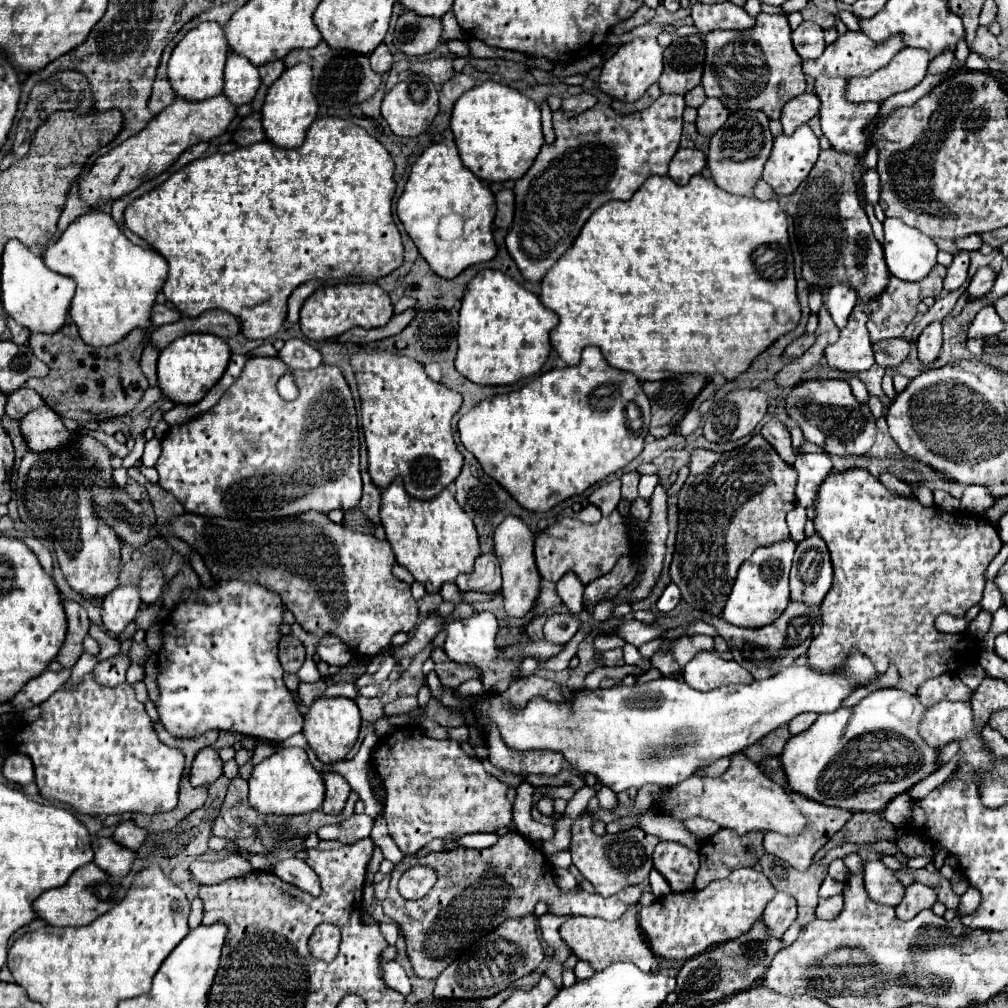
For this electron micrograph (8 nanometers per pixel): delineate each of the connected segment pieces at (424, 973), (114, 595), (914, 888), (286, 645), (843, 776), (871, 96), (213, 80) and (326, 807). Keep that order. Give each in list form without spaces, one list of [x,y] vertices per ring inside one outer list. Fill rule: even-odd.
[[[507,832],[495,846],[485,850],[457,848],[453,852],[431,852],[427,856],[405,856],[391,874],[389,894],[383,910],[403,930],[407,956],[415,976],[435,980],[465,944],[475,944],[493,932],[507,918],[521,918],[533,912],[537,902],[547,902],[551,912],[565,916],[599,916],[603,920],[619,920],[629,904],[637,904],[643,890],[639,886],[603,898],[585,890],[563,892],[553,880],[553,868],[545,854],[537,850],[519,832]],[[415,864],[433,864],[439,874],[433,890],[421,900],[405,900],[397,892],[397,882],[405,870]]]
[[[127,584],[127,586],[119,586],[117,590],[113,590],[103,600],[101,618],[103,618],[105,630],[119,636],[125,630],[125,626],[135,618],[139,606],[141,606],[141,598],[139,598],[137,586]]]
[[[911,884],[905,888],[905,898],[903,902],[895,908],[897,910],[897,918],[899,920],[911,920],[915,918],[921,910],[931,908],[937,902],[937,894],[933,892],[933,888],[925,886],[925,884]]]
[[[283,636],[279,644],[279,662],[283,670],[289,674],[297,674],[297,670],[303,666],[303,660],[305,660],[305,648],[301,640],[297,640],[295,636]]]
[[[897,688],[875,690],[855,708],[821,714],[809,730],[791,736],[781,752],[787,786],[809,800],[849,812],[883,812],[895,796],[941,766],[939,752],[921,740],[921,716],[925,706],[917,696]]]
[[[903,48],[901,52],[897,52],[897,56],[893,56],[893,60],[885,68],[873,72],[867,78],[851,78],[847,82],[845,96],[853,104],[861,102],[881,104],[889,96],[917,86],[925,78],[927,66],[929,52],[921,48]]]
[[[201,22],[197,28],[189,30],[183,40],[171,52],[167,74],[173,90],[183,100],[207,100],[209,96],[219,96],[223,92],[223,68],[229,46],[223,28],[217,22]]]
[[[327,772],[323,774],[325,780],[325,802],[323,802],[323,812],[325,814],[341,814],[345,808],[345,802],[349,798],[349,784],[343,776]]]

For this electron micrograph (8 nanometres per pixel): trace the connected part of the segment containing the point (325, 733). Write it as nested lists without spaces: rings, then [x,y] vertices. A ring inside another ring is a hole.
[[[349,698],[315,700],[309,708],[309,712],[305,716],[305,724],[303,724],[303,734],[305,734],[311,750],[317,754],[317,758],[323,764],[345,760],[345,756],[349,754],[349,750],[353,748],[353,744],[359,738],[359,730],[361,730],[361,714],[359,714],[355,700],[349,700]]]

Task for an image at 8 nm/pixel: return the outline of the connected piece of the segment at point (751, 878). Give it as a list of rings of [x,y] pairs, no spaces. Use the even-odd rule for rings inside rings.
[[[739,868],[733,870],[731,876],[723,880],[715,880],[705,890],[687,890],[687,892],[671,892],[663,898],[657,898],[651,906],[639,910],[639,926],[643,934],[649,940],[651,952],[665,960],[689,960],[693,956],[699,956],[711,946],[735,940],[737,936],[749,932],[749,928],[763,916],[765,906],[773,900],[775,888],[771,886],[769,878],[763,872],[757,872],[753,868]]]

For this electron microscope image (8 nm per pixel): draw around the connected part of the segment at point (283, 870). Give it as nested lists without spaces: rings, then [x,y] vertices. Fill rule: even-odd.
[[[299,858],[281,860],[281,862],[275,866],[275,874],[277,874],[283,882],[297,886],[297,888],[309,892],[311,896],[319,896],[319,892],[321,892],[319,876],[313,872],[313,868],[309,868],[309,864],[307,864],[305,860],[299,860]]]

